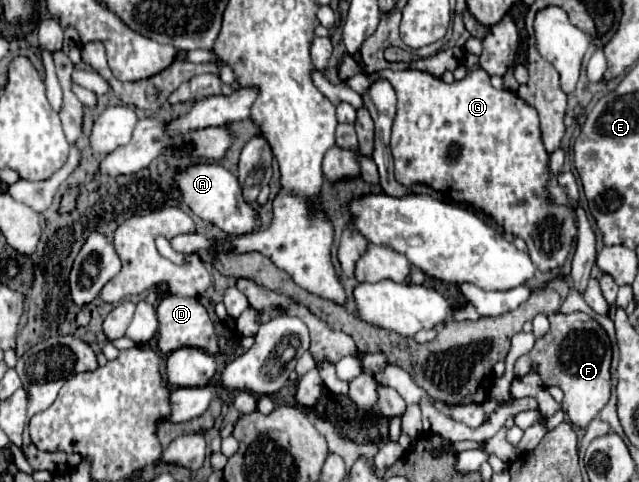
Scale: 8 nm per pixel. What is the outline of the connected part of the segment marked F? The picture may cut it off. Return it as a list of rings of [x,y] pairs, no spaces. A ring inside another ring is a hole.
[[[554,313],[548,317],[550,321],[550,329],[544,337],[536,339],[536,345],[532,347],[532,351],[528,351],[526,355],[522,355],[516,365],[514,365],[514,375],[522,377],[534,363],[538,367],[538,371],[544,377],[546,385],[556,385],[564,391],[564,399],[562,399],[562,411],[568,415],[570,423],[574,429],[580,427],[588,427],[588,423],[604,409],[604,405],[610,399],[610,359],[612,359],[612,347],[610,347],[610,339],[606,335],[606,331],[586,313],[570,313],[570,315],[562,315],[562,313]]]

